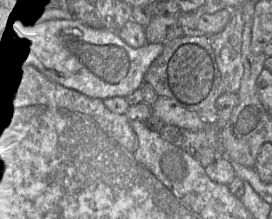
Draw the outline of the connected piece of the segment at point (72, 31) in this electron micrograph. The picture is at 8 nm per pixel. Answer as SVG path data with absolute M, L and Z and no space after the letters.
M65 18L21 27L17 47L47 78L88 97L104 100L126 97L141 88L147 70L160 56L164 45L146 43L133 48L121 39L118 32L93 28L75 18Z

